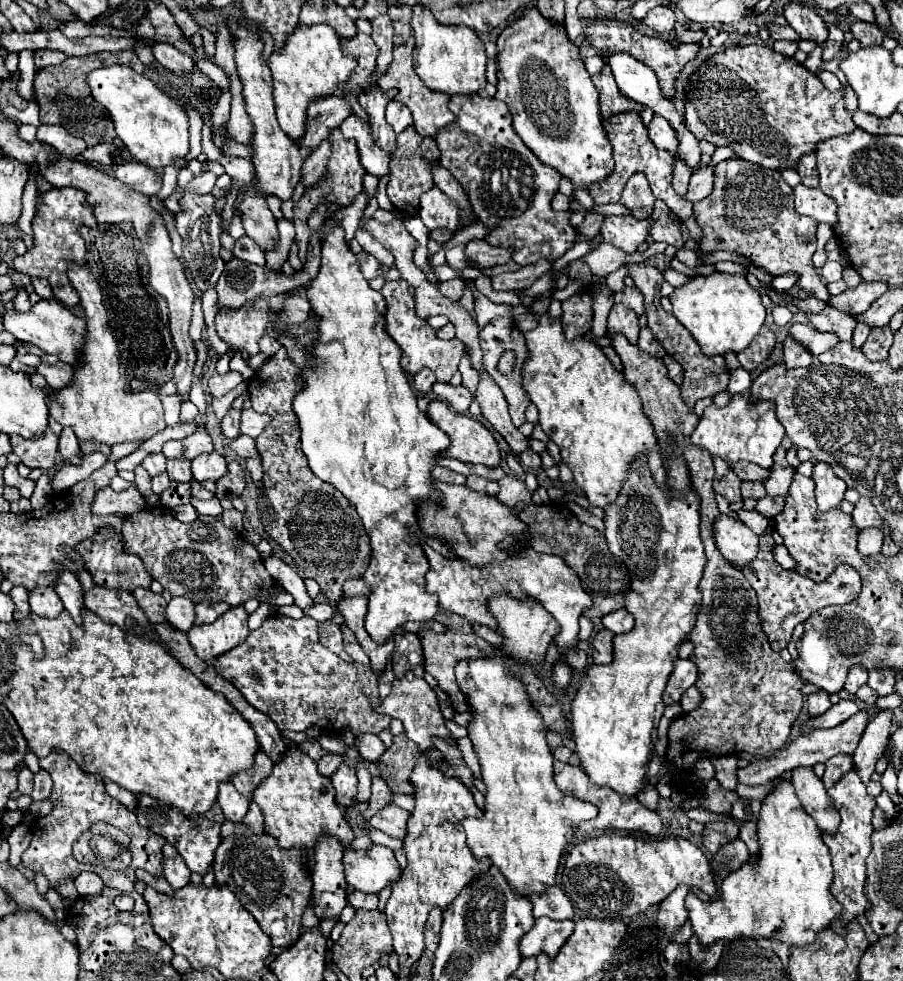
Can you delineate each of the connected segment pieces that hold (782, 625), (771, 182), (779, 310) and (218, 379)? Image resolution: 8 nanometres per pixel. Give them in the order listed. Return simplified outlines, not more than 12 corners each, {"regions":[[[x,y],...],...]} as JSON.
{"regions":[[[774,519],[738,569],[758,595],[774,651],[820,607],[854,601],[862,581],[838,565],[822,583],[774,559]],[[722,161],[694,203],[710,253],[740,253],[800,289],[812,265],[818,221],[794,211],[780,171]],[[785,306],[773,308],[774,322],[785,326],[793,318],[793,313]],[[239,372],[210,377],[212,397],[222,397],[242,381]]]}

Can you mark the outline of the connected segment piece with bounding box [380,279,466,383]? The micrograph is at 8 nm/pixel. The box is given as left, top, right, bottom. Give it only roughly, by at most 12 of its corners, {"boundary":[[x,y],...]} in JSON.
{"boundary":[[386,281],[386,331],[410,375],[434,369],[448,383],[466,353],[414,311],[408,283]]}

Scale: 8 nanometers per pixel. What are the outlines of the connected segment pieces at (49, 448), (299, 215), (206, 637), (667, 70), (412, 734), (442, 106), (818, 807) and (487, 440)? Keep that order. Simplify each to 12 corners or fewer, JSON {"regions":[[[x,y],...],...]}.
{"regions":[[[12,435],[12,451],[28,467],[52,469],[58,435]],[[332,129],[324,179],[294,205],[296,245],[306,259],[306,225],[318,203],[348,205],[362,191],[356,143]],[[230,607],[210,625],[194,625],[188,639],[196,655],[214,665],[246,641],[248,613]],[[590,21],[590,45],[650,65],[666,93],[698,45],[670,45],[626,21]],[[412,673],[374,709],[400,719],[420,751],[450,737],[432,687]],[[414,39],[394,45],[378,85],[396,87],[414,127],[434,137],[454,121],[448,95],[428,89],[412,63]],[[812,767],[792,769],[792,785],[818,827],[834,833],[840,815]],[[444,401],[426,413],[450,437],[444,457],[500,465],[498,443],[478,419]]]}

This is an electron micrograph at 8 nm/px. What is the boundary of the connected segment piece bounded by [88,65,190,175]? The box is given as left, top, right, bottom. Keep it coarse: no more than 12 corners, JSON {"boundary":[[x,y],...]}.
{"boundary":[[128,65],[94,69],[92,97],[132,157],[184,167],[186,109]]}

